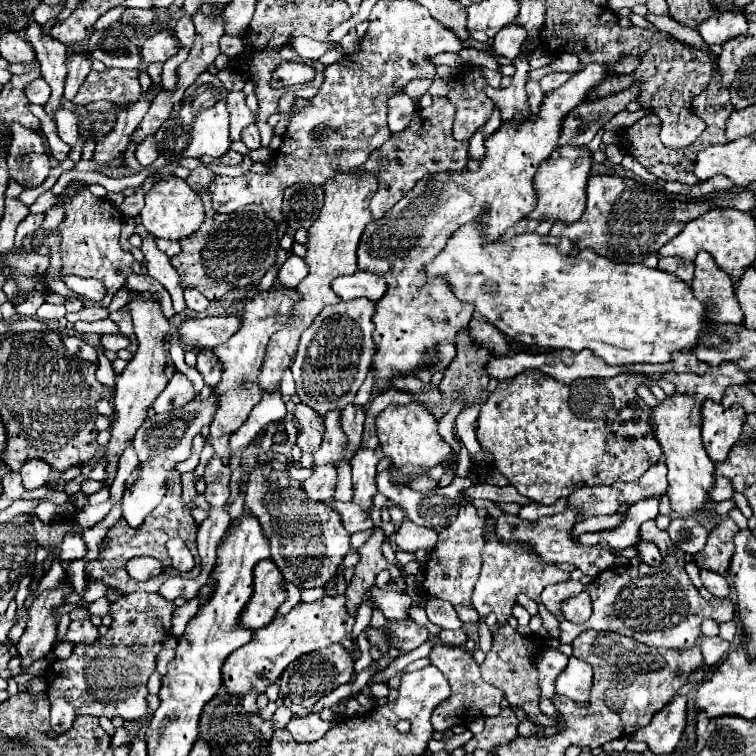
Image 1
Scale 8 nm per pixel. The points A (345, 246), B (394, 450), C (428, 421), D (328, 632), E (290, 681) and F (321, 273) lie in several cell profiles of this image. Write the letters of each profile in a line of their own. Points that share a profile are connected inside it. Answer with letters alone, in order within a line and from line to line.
A F
B C
D
E

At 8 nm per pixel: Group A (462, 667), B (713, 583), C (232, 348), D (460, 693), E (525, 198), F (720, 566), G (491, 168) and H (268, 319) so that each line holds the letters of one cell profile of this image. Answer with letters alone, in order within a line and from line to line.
A D
B
C H
E G
F

